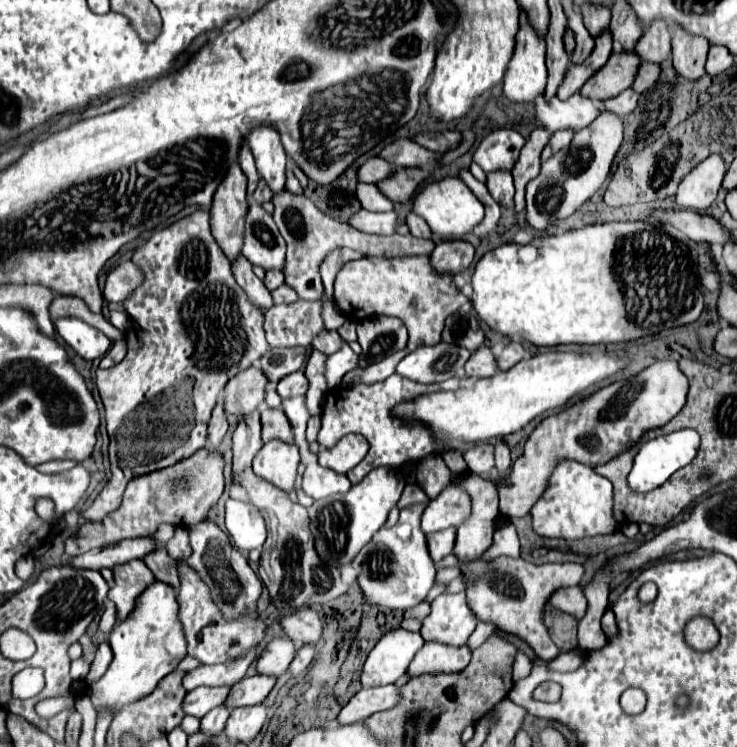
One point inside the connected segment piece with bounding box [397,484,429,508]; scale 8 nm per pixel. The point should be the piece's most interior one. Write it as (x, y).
(412, 493)

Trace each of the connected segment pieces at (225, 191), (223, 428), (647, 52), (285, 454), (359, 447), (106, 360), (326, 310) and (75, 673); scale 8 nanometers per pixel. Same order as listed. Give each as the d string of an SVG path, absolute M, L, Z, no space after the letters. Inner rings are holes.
M239 164L231 166L231 172L223 178L223 184L217 188L211 206L211 230L223 254L229 262L235 262L243 248L245 238L245 216L249 210L247 204L247 176Z
M219 402L213 410L211 420L209 420L209 442L221 442L227 430L229 430L227 414L223 410L223 402Z
M663 20L651 24L651 28L643 32L643 36L635 46L635 54L643 62L653 64L661 64L671 56L671 32Z
M271 440L265 444L253 464L255 476L271 482L283 492L291 492L295 488L295 476L299 466L299 450L295 444L279 444L279 440Z
M359 434L343 436L339 444L335 444L329 450L319 452L319 464L339 474L347 474L351 468L355 468L365 458L367 450L369 450L369 444L363 436Z
M121 338L121 340L113 342L113 346L105 352L105 356L101 358L99 366L101 368L111 368L111 366L119 364L125 358L125 354L127 354L127 342L125 342L125 338Z
M325 300L322 316L327 330L338 330L346 321L346 316L337 308L334 300Z
M77 658L71 662L71 678L73 680L83 680L89 672L89 662L83 658Z

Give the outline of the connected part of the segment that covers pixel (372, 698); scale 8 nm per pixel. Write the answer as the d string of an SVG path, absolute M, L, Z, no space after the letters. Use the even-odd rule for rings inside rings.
M377 686L377 688L363 688L357 692L351 702L339 712L339 724L355 724L367 720L371 714L393 708L401 698L397 686Z

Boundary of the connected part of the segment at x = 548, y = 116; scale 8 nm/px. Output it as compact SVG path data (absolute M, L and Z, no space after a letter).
M575 94L571 96L571 100L565 102L561 102L555 96L551 104L547 104L547 100L539 96L539 100L535 100L535 112L537 112L537 120L549 132L563 130L563 128L576 132L589 126L599 116L599 108L591 100L581 98L581 94Z

